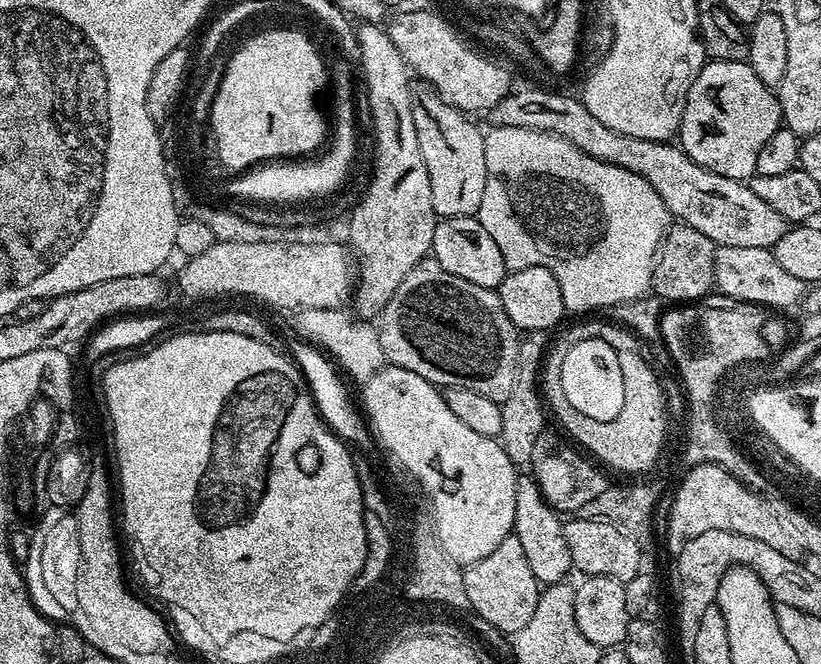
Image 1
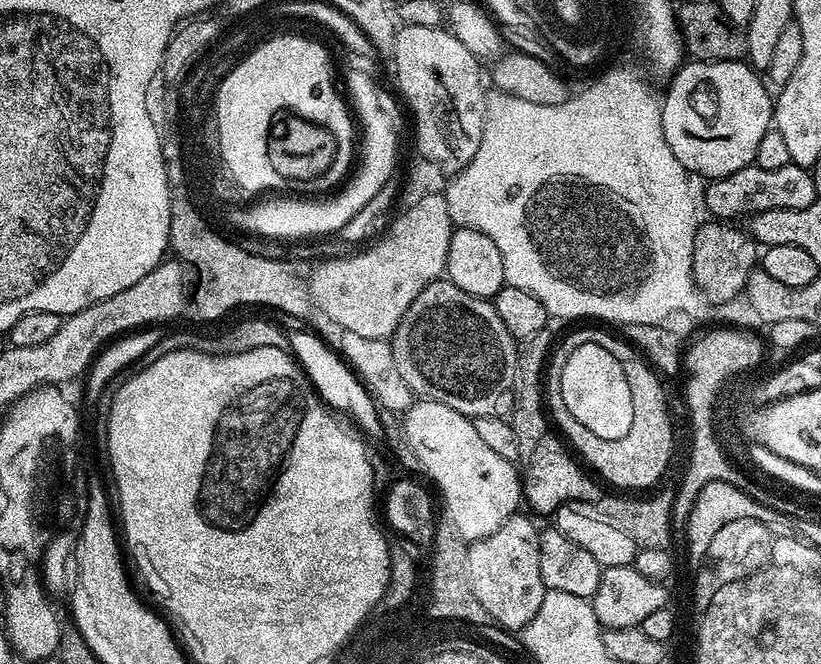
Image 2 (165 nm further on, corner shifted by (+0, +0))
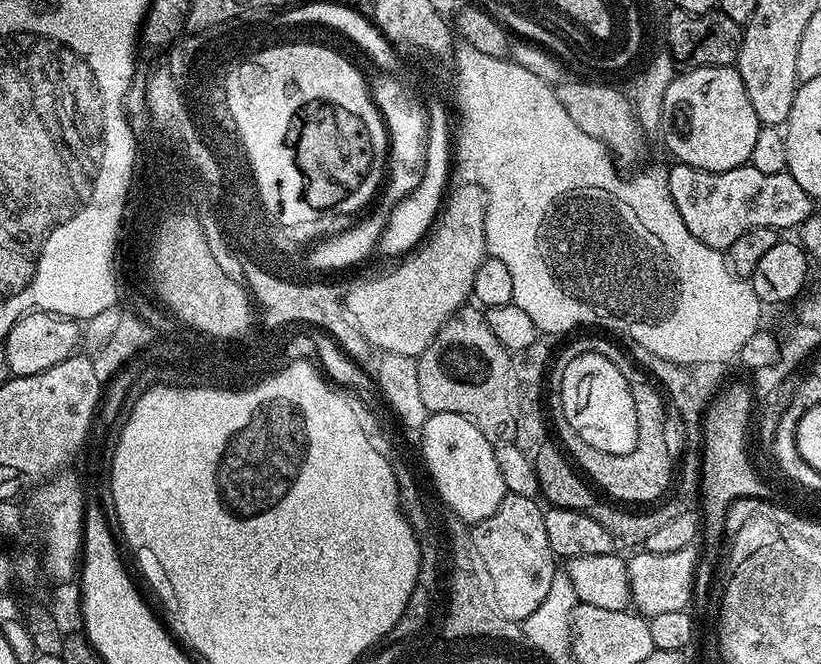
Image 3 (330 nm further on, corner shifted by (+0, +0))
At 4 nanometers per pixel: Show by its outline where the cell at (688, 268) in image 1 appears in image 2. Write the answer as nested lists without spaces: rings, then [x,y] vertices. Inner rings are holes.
[[[701,223],[694,234],[692,277],[709,304],[717,306],[730,303],[739,292],[741,295],[747,289],[750,274],[758,268],[758,245],[743,227],[735,223],[708,223],[712,224]]]

